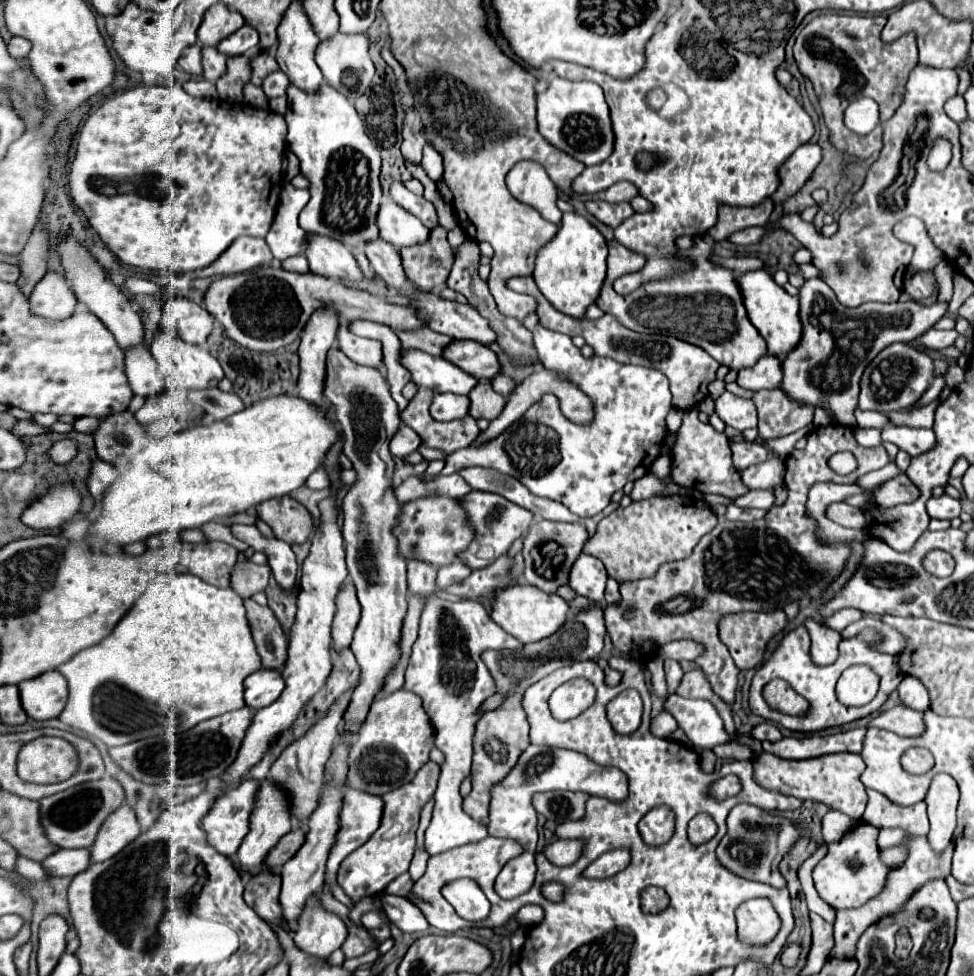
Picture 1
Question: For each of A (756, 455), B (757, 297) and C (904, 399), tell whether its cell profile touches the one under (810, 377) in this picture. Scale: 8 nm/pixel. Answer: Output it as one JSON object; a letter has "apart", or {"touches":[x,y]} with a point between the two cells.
{"A":"apart","B":{"touches":[803,328]},"C":{"touches":[871,362]}}

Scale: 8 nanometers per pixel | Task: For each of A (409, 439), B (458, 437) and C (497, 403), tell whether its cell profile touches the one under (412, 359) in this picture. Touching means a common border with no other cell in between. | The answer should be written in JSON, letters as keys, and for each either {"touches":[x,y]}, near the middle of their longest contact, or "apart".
{"A":"apart","B":{"touches":[428,388]},"C":{"touches":[472,388]}}

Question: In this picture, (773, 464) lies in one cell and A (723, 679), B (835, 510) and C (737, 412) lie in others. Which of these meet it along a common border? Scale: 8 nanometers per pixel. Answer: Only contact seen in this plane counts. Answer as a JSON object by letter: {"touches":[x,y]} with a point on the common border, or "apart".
{"A":{"touches":[785,471]},"B":"apart","C":"apart"}

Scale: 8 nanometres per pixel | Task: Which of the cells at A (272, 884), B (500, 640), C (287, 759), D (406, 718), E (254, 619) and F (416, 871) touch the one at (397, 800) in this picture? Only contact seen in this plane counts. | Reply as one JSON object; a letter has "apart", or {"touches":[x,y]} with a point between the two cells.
{"A":"apart","B":{"touches":[437,782]},"C":"apart","D":{"touches":[405,783]},"E":"apart","F":{"touches":[411,859]}}

